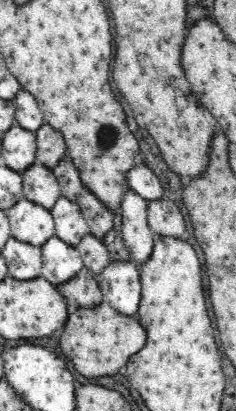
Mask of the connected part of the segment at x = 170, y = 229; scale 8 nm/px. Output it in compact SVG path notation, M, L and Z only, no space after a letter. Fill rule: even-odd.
M169 199L148 201L147 218L154 236L185 238L186 223L179 208Z

